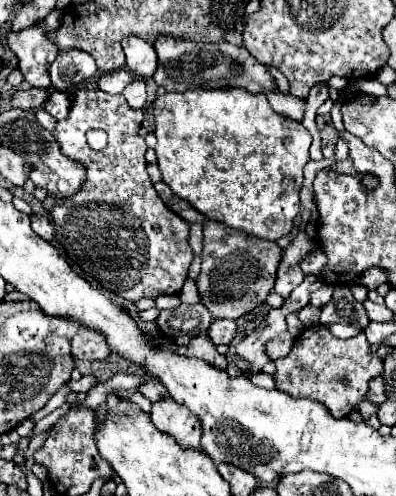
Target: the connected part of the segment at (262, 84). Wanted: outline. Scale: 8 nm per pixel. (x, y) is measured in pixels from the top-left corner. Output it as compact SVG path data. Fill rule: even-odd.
M158 37L154 43L158 53L158 71L152 75L156 85L166 91L190 91L190 89L224 89L224 87L244 87L250 93L262 93L268 97L272 109L288 119L302 121L304 115L304 99L282 95L270 75L270 71L258 63L244 47L236 47L230 43L196 43L184 41L178 37Z

